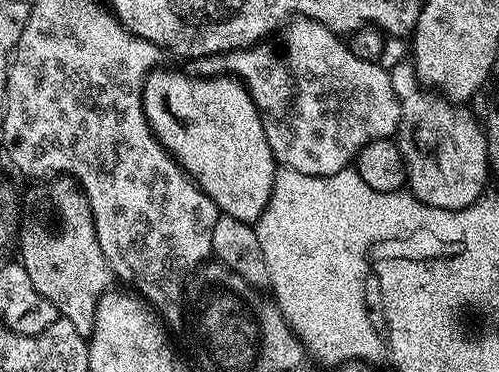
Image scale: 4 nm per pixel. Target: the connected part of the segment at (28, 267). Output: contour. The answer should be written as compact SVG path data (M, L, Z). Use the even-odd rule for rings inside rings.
M51 177L36 183L39 183L36 187L28 186L23 193L21 225L17 229L20 255L18 258L25 273L29 273L29 281L33 281L33 289L44 295L59 310L60 316L70 321L73 329L77 329L77 333L85 337L90 336L95 327L95 310L99 298L113 283L111 266L105 261L105 253L101 253L101 245L97 241L97 229L91 206L83 194L82 187L74 178Z

